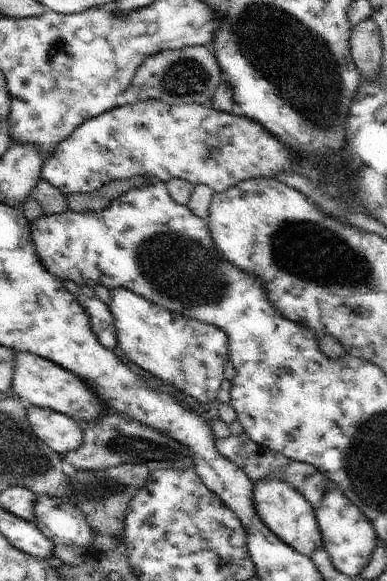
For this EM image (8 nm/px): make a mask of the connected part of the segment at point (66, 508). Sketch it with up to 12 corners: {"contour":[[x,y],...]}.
{"contour":[[37,495],[35,524],[54,545],[90,549],[82,511]]}

